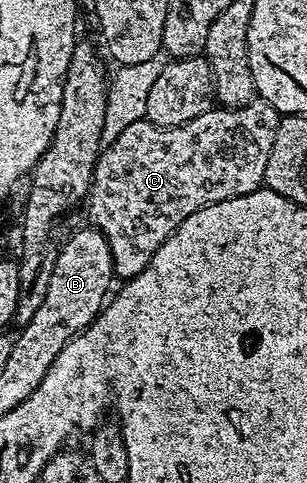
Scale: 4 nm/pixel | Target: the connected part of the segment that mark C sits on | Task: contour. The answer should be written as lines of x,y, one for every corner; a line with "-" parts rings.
255,98
252,102
248,102
239,108
212,107
204,114
200,114
200,118
192,118
192,122
184,122
184,126
161,128
144,119
140,122
132,122
132,126
127,126
126,129
120,130
120,138
116,138
99,151
98,161
94,164
94,177
90,183
90,191
88,193
88,204
90,202
89,223
98,228
100,234
104,234
104,238
108,242
108,250
114,259
115,277
119,281
125,282
131,280
136,274
140,274
140,270
144,270
144,266
148,266
148,262
152,262
156,250
160,250
160,246
164,246
166,239
178,229
180,222
184,222
184,218
192,218
192,214
196,214
196,210
204,210
204,206
212,206
216,202
224,202
233,196
252,194
263,187
264,170
268,166
268,154
272,154
272,138
279,119
280,113
267,100

